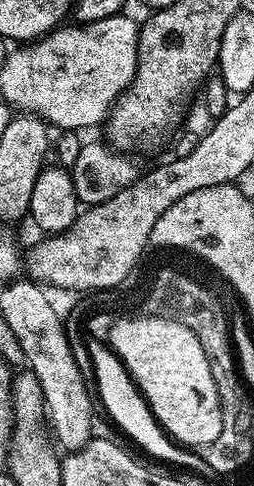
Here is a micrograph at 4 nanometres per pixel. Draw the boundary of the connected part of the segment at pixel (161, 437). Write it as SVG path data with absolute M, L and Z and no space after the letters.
M104 340L89 341L89 354L95 367L95 375L99 379L100 404L105 405L109 412L109 417L134 441L137 445L142 445L153 457L158 457L161 461L174 461L177 465L186 465L189 469L202 468L203 462L196 452L174 443L169 434L165 432L157 423L153 412L149 410L149 404L141 396L140 389L133 383L133 378L125 370L124 363L117 358L116 353Z

